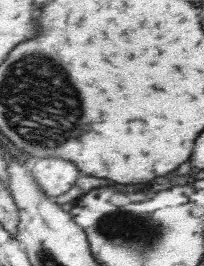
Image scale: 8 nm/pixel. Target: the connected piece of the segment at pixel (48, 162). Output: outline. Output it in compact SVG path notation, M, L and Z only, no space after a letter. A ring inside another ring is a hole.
M39 158L30 170L40 190L50 198L65 193L74 185L80 171L73 162L59 158Z

